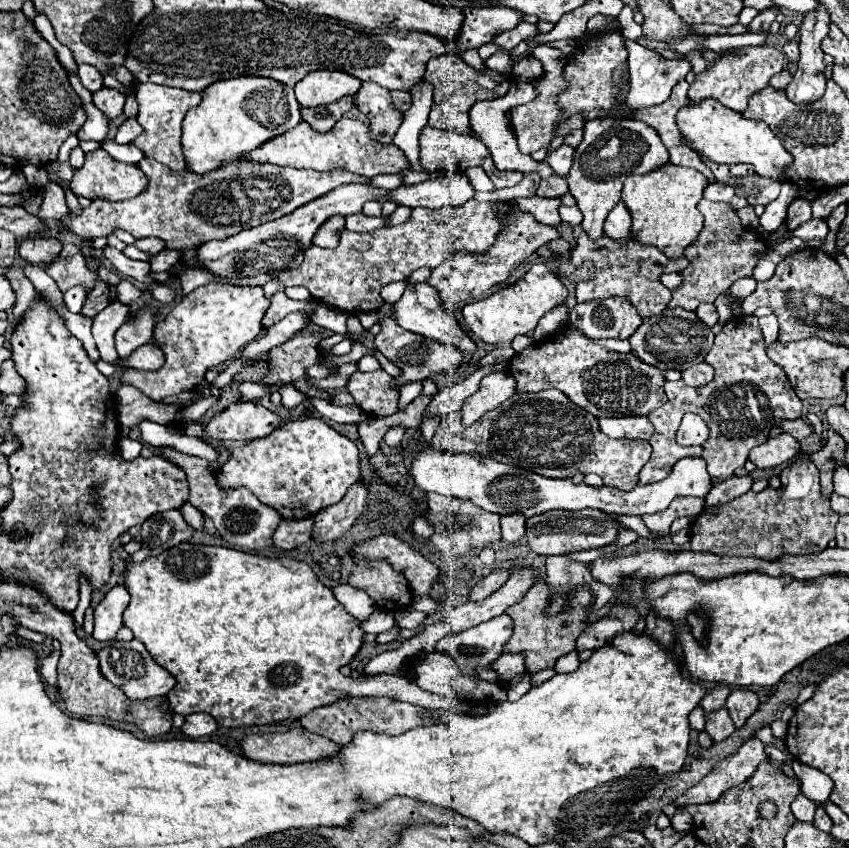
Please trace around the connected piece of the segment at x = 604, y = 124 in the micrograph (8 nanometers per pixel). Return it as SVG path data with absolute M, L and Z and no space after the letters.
M605 116L605 118L595 118L589 120L585 124L585 138L583 142L577 146L575 150L575 160L573 160L573 168L567 174L567 184L569 184L569 192L575 196L579 210L583 212L583 230L591 240L597 240L603 236L603 222L607 218L607 212L611 212L611 208L621 200L621 186L625 182L625 178L629 174L645 174L653 168L659 168L661 164L669 162L669 154L667 148L661 144L661 138L657 136L657 132L653 132L653 128L649 128L647 124L633 120L633 118L613 118L613 116Z

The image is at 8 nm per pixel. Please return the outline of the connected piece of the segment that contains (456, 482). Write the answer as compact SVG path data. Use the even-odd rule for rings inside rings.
M425 422L421 432L425 432L427 448L415 456L411 462L411 476L415 484L425 492L437 492L451 498L465 498L477 504L479 508L507 516L507 514L523 514L525 518L531 518L535 514L543 514L549 510L583 510L583 508L597 508L607 514L655 514L665 510L673 498L677 496L699 496L705 498L711 490L711 476L707 472L705 460L687 456L677 460L671 474L665 480L653 482L649 486L637 486L631 492L621 492L609 486L603 488L589 488L587 484L573 484L567 480L553 480L539 476L535 472L521 470L517 466L501 464L493 460L491 456L479 456L479 454L455 454L455 452L441 452L431 446L433 438L433 422Z

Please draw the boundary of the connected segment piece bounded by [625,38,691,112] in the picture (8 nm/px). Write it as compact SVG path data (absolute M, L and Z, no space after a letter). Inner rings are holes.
M625 38L625 48L629 52L627 62L629 62L629 72L631 72L631 90L627 94L629 112L633 112L637 108L653 106L653 104L663 104L669 98L669 94L671 94L673 86L677 84L677 80L685 78L687 72L691 70L691 64L689 64L687 58L683 58L683 60L667 60L667 58L659 56L657 52L647 50L641 44L637 44L633 40L627 40L627 38Z

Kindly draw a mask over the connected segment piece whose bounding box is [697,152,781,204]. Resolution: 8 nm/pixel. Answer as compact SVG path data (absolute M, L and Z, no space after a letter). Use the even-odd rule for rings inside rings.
M697 152L703 160L703 164L713 172L717 182L729 184L735 188L737 196L747 198L749 204L769 204L779 196L781 186L773 184L773 180L765 180L751 172L747 164L715 164L709 158L705 158L701 152Z

